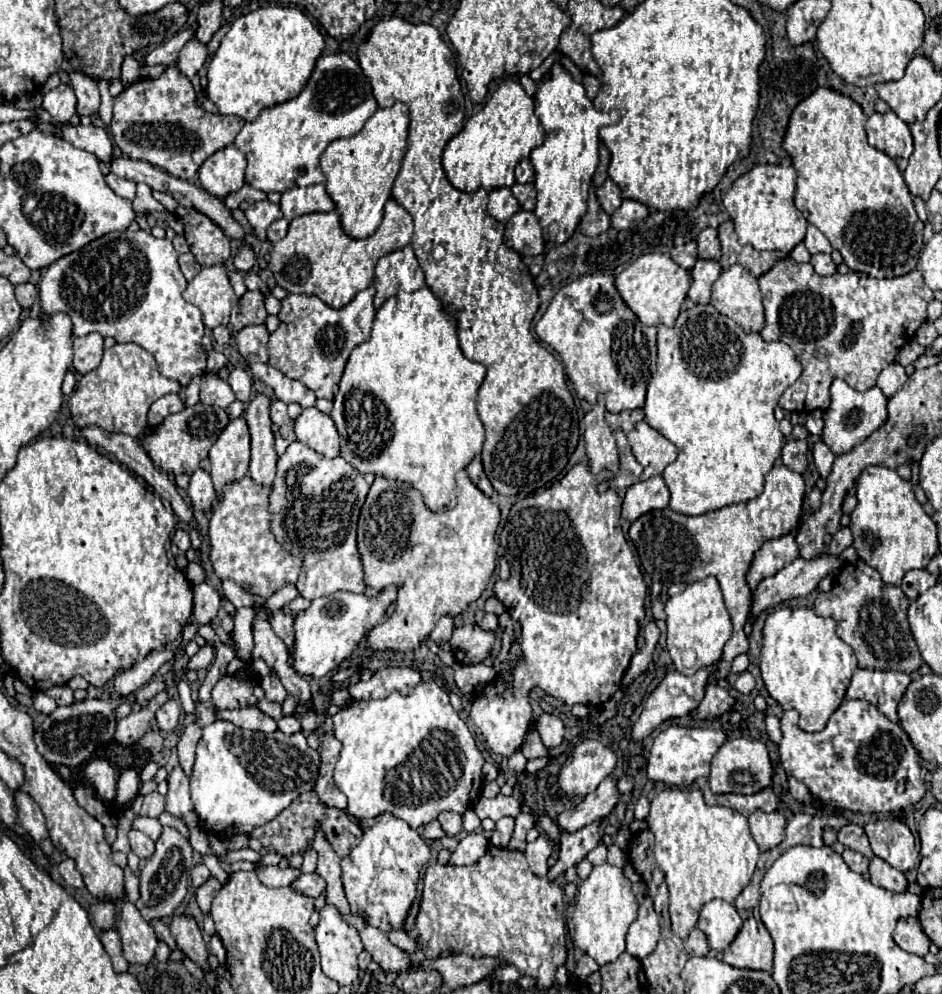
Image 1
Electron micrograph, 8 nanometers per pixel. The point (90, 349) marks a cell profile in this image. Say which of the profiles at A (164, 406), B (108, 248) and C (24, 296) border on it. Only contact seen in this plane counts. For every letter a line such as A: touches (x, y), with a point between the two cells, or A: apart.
A: apart
B: touches (91, 332)
C: apart

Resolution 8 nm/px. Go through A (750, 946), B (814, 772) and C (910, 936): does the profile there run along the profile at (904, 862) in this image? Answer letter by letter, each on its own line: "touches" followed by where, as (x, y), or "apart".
A: apart
B: touches (887, 815)
C: apart

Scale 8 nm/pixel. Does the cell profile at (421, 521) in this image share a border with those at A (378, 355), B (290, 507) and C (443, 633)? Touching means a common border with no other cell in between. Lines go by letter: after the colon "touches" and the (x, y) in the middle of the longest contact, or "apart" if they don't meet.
A: touches (420, 491)
B: touches (356, 538)
C: touches (439, 618)

